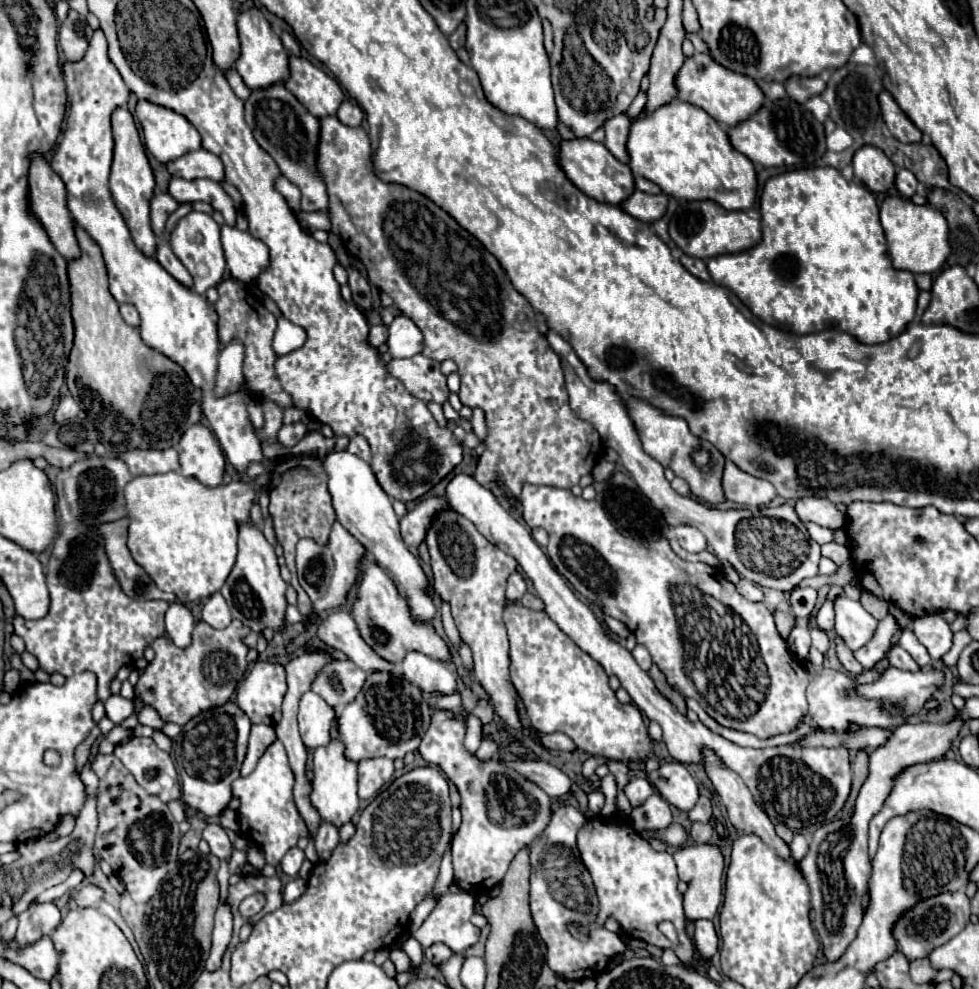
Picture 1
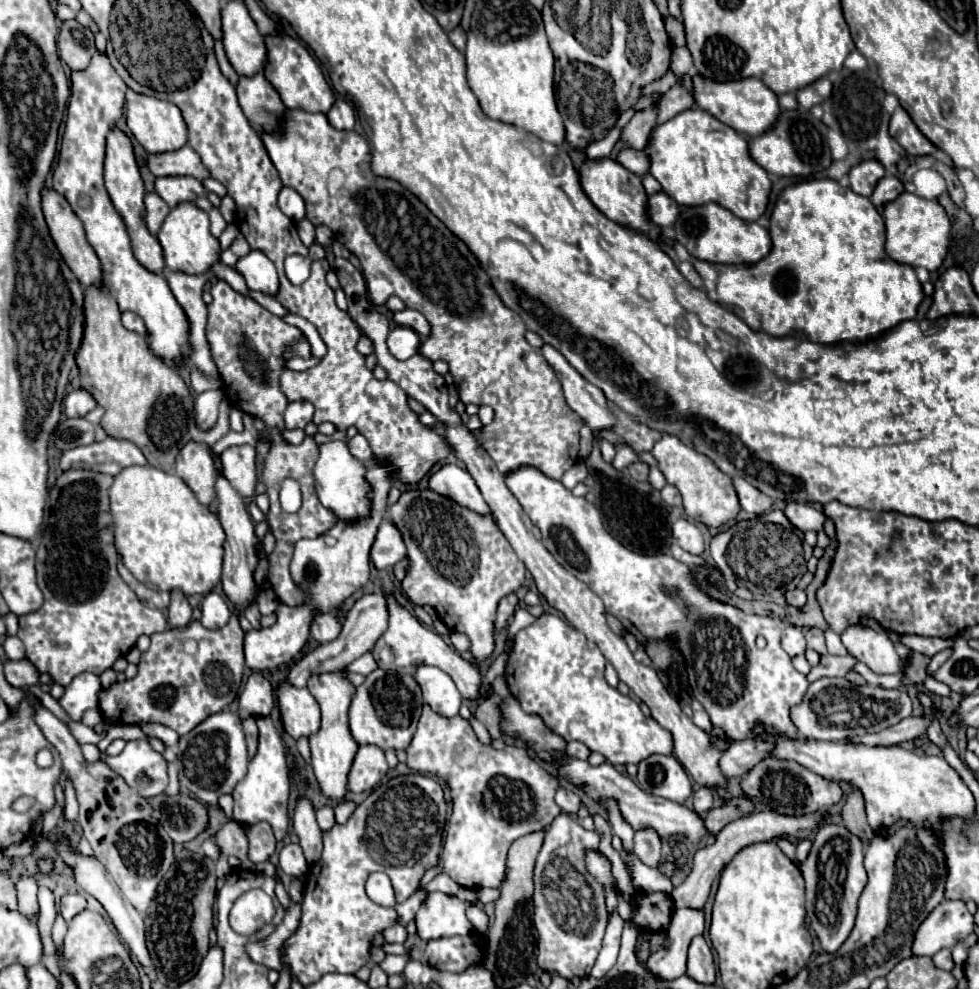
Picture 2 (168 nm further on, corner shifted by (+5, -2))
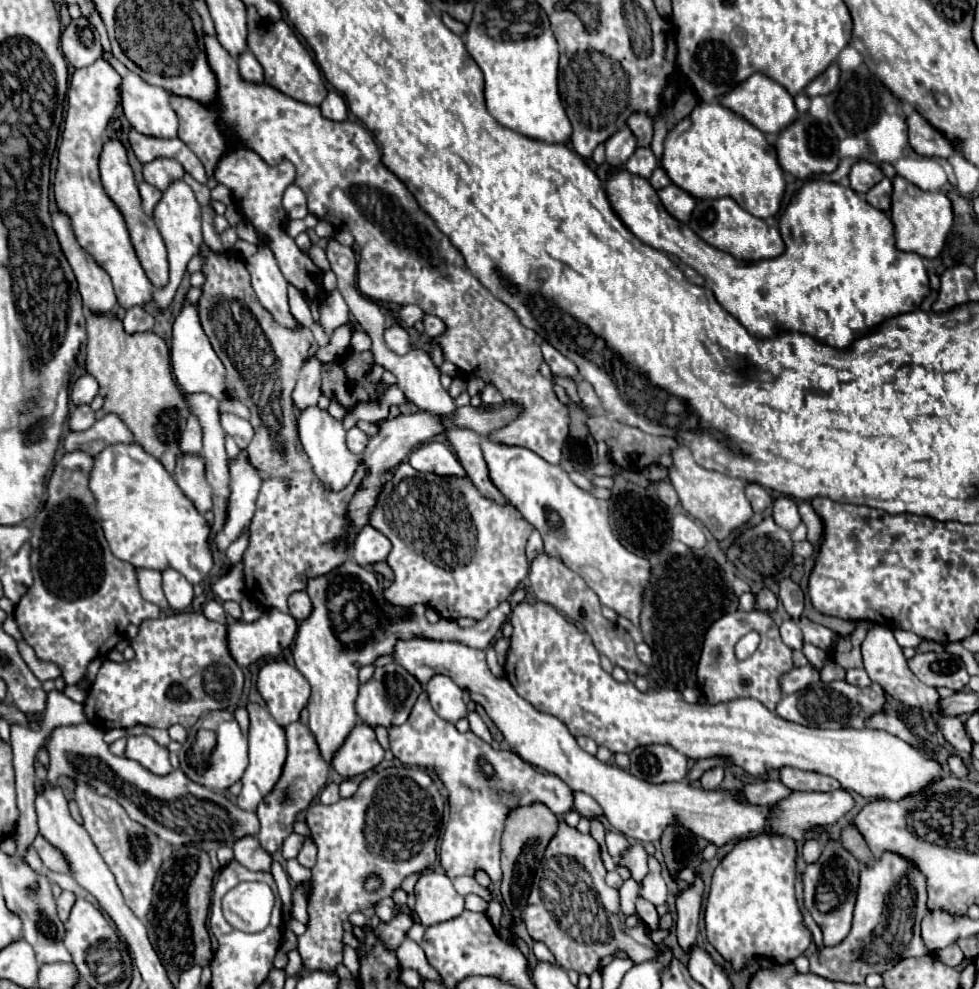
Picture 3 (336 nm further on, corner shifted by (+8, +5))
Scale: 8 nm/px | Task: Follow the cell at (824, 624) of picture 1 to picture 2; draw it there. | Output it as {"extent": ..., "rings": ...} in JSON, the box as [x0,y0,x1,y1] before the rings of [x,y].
{"extent":[824,630,848,656],"rings":[[[826,630],[824,634],[826,634],[826,644],[828,644],[828,654],[832,654],[832,656],[848,654],[848,650],[844,648],[844,644],[842,644],[842,640],[840,640],[840,636],[836,632]]]}

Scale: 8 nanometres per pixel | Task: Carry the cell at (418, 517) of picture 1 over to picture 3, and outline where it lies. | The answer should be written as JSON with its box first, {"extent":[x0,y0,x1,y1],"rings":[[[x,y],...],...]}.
{"extent":[353,525,391,565],"rings":[[[365,525],[353,543],[353,559],[359,565],[373,565],[385,561],[389,551],[391,551],[389,539],[371,525]]]}

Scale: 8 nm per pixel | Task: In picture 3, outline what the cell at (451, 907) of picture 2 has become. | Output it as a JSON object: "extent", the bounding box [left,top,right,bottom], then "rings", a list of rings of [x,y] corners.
{"extent":[415,873,465,927],"rings":[[[425,873],[415,885],[415,913],[421,925],[431,927],[459,917],[465,911],[465,897],[453,887],[453,881],[443,873]]]}

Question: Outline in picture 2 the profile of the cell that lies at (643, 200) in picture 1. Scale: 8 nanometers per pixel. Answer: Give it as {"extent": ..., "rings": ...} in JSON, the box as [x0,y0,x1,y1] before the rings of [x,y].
{"extent":[648,192,680,228],"rings":[[[658,192],[648,198],[648,212],[656,226],[672,228],[676,222],[676,214],[680,214],[680,206],[672,198],[668,198],[668,194]]]}

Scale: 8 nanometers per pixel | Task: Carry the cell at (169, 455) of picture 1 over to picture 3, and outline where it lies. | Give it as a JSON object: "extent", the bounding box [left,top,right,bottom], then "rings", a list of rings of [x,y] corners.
{"extent":[65,413,135,457],"rings":[[[113,413],[105,415],[103,419],[95,421],[95,425],[89,431],[83,433],[69,433],[65,437],[65,451],[85,451],[91,457],[97,457],[107,445],[115,445],[115,443],[135,443],[133,433],[125,427],[125,423],[121,423],[121,419]]]}

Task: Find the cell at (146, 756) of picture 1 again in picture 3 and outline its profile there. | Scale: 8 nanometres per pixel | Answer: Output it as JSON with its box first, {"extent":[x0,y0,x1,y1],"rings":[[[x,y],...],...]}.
{"extent":[125,735,171,775],"rings":[[[149,735],[127,737],[125,757],[141,763],[145,769],[149,769],[155,775],[167,775],[167,773],[171,773],[169,751],[165,747],[157,745],[155,739],[151,739]]]}

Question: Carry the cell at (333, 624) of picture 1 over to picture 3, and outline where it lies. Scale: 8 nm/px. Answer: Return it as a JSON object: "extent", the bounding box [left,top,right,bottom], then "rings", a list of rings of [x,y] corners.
{"extent":[289,591,313,621],"rings":[[[297,591],[289,597],[289,613],[297,619],[297,621],[305,621],[313,611],[311,599],[305,591]]]}

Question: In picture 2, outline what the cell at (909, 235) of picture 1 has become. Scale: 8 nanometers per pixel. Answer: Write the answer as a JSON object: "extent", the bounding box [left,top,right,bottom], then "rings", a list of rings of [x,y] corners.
{"extent":[884,192,950,272],"rings":[[[902,192],[896,200],[884,206],[884,220],[888,238],[886,252],[892,260],[900,264],[910,264],[914,268],[922,266],[930,272],[942,266],[950,242],[950,218],[936,200],[926,200],[916,194]]]}

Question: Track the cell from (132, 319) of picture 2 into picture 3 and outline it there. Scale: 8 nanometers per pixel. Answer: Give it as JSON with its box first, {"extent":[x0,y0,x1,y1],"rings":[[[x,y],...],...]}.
{"extent":[123,307,155,333],"rings":[[[131,307],[125,311],[123,327],[127,333],[139,333],[139,331],[151,331],[155,325],[155,317],[147,313],[143,307]]]}

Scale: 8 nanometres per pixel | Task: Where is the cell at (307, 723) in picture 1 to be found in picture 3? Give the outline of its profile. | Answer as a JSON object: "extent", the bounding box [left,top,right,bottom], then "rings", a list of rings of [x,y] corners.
{"extent":[257,661,311,727],"rings":[[[271,661],[263,665],[257,687],[269,713],[281,727],[299,721],[299,713],[307,707],[311,695],[307,679],[287,661]]]}

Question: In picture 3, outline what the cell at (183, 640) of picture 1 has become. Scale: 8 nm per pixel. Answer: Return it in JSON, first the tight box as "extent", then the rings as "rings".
{"extent":[163,571,193,611],"rings":[[[163,571],[163,591],[173,611],[185,611],[193,601],[191,583],[177,571]]]}

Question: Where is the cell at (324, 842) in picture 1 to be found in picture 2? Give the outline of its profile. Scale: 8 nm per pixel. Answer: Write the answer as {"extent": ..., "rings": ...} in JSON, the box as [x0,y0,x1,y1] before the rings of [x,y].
{"extent":[316,806,336,830],"rings":[[[322,806],[318,812],[316,812],[316,820],[318,820],[318,826],[322,830],[330,830],[336,822],[334,822],[334,808],[332,806]]]}

